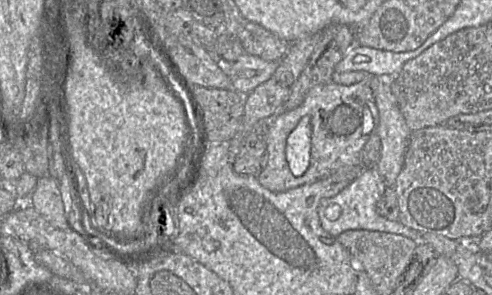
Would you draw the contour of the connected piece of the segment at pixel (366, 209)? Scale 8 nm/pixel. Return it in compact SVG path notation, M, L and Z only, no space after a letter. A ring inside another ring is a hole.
M375 168L364 169L337 195L321 201L318 214L322 228L333 237L337 237L347 230L365 229L400 234L417 242L421 232L403 225L399 219L391 221L377 213L376 203L383 196L384 187L386 185Z

